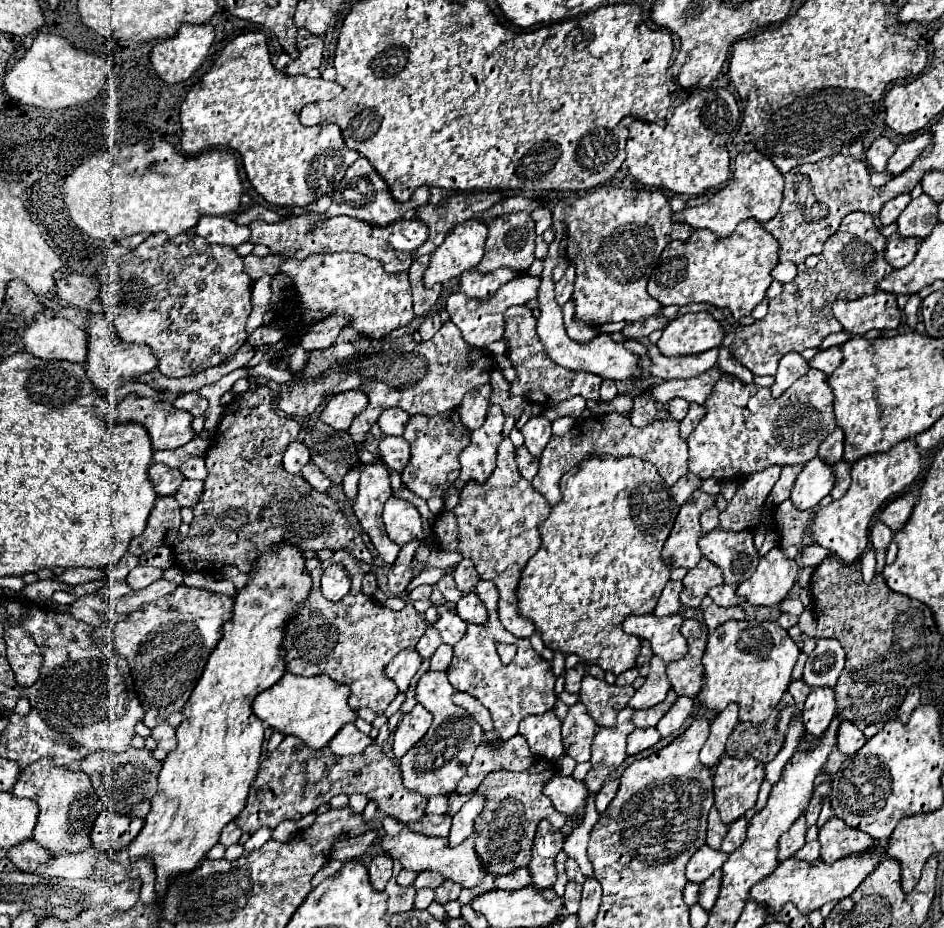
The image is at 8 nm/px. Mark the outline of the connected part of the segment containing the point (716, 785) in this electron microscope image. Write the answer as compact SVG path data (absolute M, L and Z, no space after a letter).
M731 756L721 758L721 762L717 764L717 768L713 772L713 792L715 792L715 806L725 824L735 822L749 808L755 806L757 792L759 792L763 778L765 778L765 766L755 758L743 758L743 760L731 758Z

